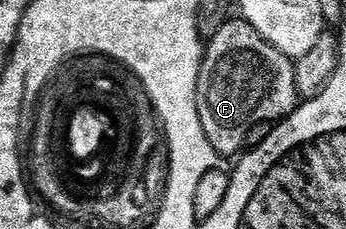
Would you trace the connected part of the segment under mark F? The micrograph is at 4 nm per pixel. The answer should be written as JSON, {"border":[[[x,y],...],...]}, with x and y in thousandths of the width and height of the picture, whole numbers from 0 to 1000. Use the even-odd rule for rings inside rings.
{"border":[[[656,87],[592,197],[572,345],[578,550],[645,690],[685,686],[702,659],[717,568],[754,537],[824,524],[864,450],[850,266],[809,236],[711,87]]]}

